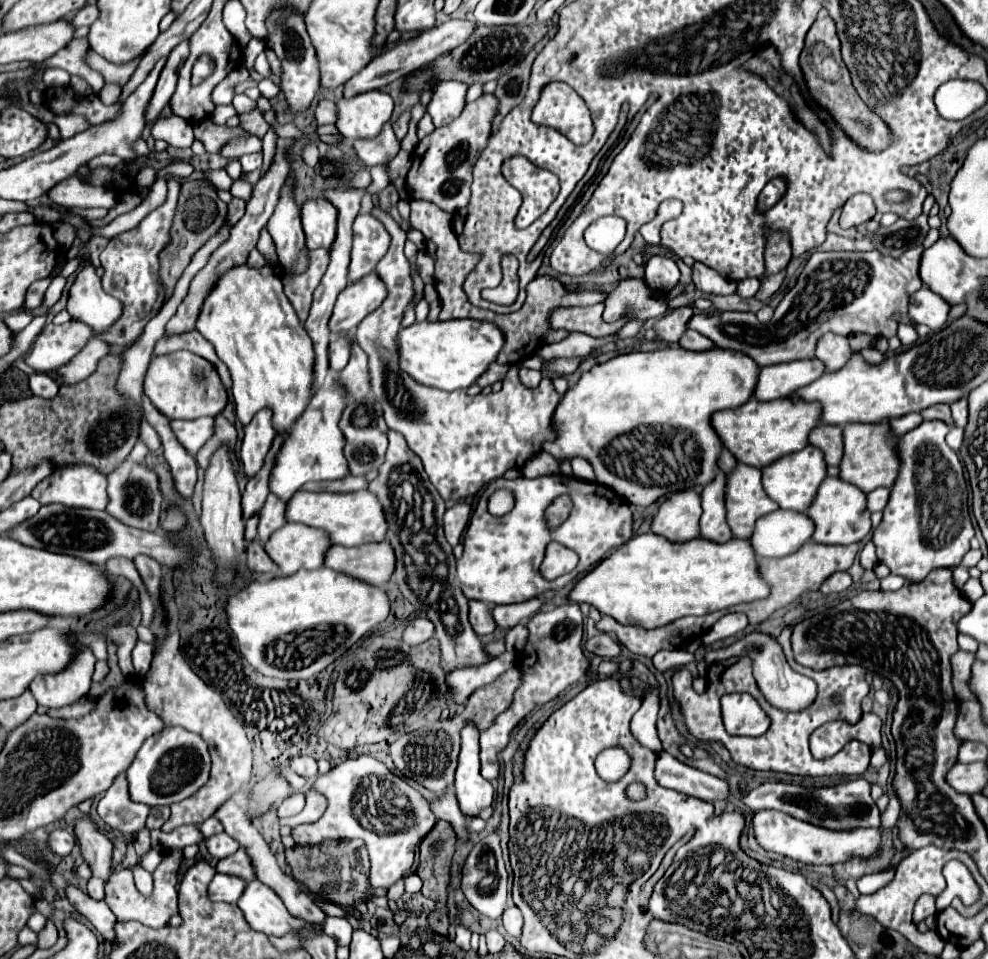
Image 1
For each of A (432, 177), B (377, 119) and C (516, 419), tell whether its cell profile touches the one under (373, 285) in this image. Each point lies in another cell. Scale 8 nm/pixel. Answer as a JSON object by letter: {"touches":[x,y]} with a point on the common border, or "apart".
{"A":"apart","B":"apart","C":{"touches":[380,304]}}

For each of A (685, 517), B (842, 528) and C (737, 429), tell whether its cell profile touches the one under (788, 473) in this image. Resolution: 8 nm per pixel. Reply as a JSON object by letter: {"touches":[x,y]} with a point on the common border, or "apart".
{"A":"apart","B":{"touches":[817,492]},"C":{"touches":[784,456]}}

